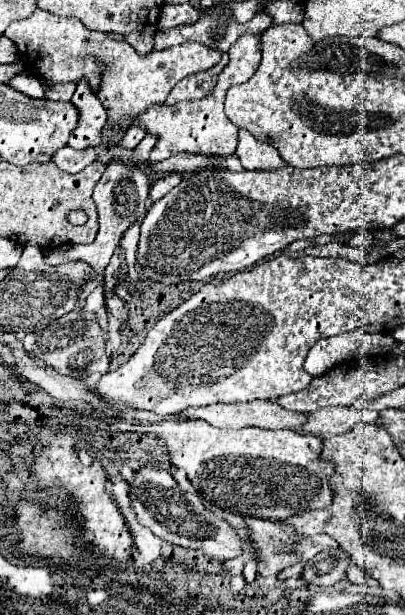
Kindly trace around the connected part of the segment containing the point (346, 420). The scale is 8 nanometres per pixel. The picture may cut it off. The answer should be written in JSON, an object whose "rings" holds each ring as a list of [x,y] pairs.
{"rings":[[[334,406],[334,408],[322,408],[318,412],[312,412],[308,416],[306,426],[302,426],[302,430],[318,436],[334,436],[334,434],[344,434],[352,430],[358,422],[378,424],[378,420],[380,420],[380,412],[376,410],[356,410],[352,406]]]}

